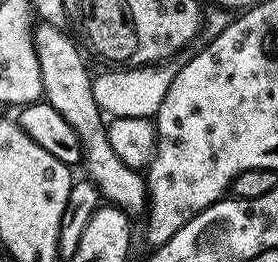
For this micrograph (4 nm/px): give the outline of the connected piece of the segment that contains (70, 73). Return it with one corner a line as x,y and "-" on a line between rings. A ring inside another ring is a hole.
38,24
33,30
33,46
39,59
41,78
45,84
44,100
49,102
63,119
71,125
75,135
81,141
83,169
86,169
88,180
93,182
98,194
108,204
130,215
144,214
147,209
147,181
138,170
127,167
111,151
111,143
105,138
106,118
95,103
93,77
85,66
85,57
81,54
82,46
72,41
62,28
48,24

